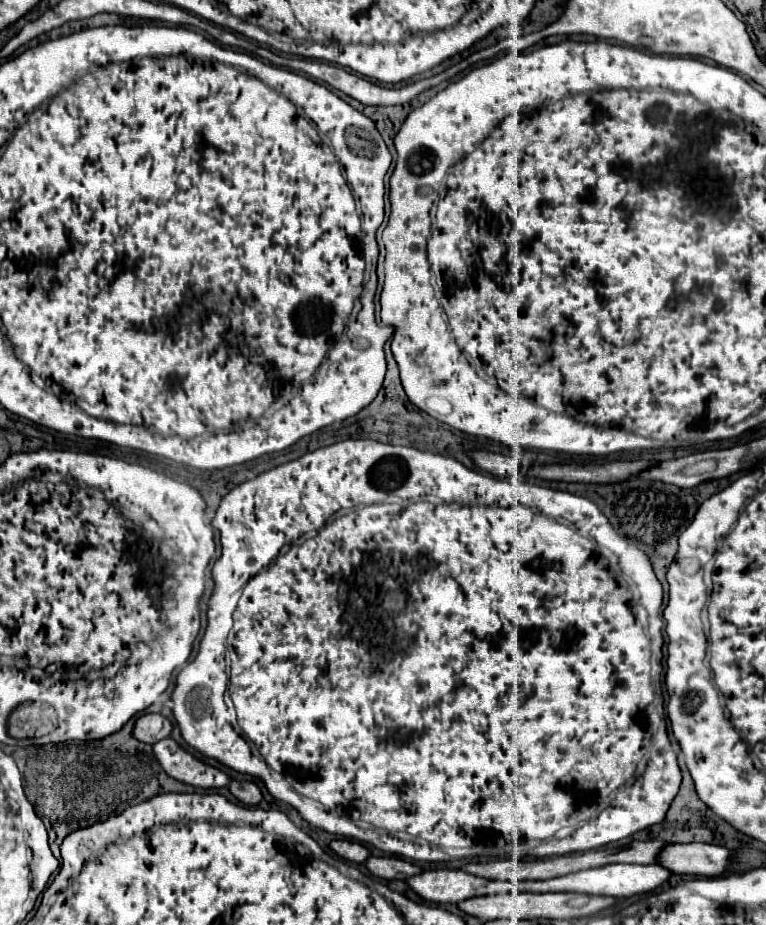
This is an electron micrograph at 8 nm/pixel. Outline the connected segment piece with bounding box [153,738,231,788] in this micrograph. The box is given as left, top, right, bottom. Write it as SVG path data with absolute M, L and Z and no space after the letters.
M165 738L153 746L153 752L165 772L185 784L199 788L223 788L231 782L231 776L223 770L201 762L191 752L181 748L173 738Z

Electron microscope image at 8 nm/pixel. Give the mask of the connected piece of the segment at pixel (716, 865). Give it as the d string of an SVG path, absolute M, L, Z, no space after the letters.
M669 844L661 854L661 866L673 874L693 876L721 876L731 862L733 854L715 844Z

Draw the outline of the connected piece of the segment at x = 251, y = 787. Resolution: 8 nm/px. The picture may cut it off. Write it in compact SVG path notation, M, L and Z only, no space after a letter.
M233 780L229 784L229 790L237 800L241 800L243 804L249 804L249 806L257 806L263 798L261 788L251 780Z

